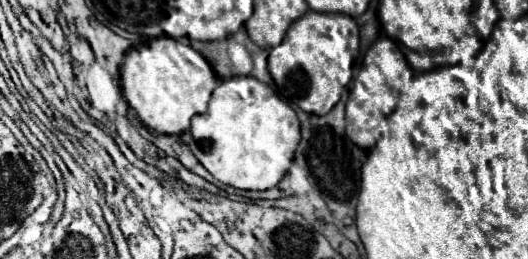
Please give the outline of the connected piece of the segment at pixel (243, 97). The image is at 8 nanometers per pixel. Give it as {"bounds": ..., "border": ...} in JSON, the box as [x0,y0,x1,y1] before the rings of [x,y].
{"bounds":[190,77,301,191],"border":[[[255,77],[221,81],[211,95],[209,109],[191,119],[191,135],[190,150],[215,179],[251,191],[275,187],[287,173],[301,141],[295,111]]]}

